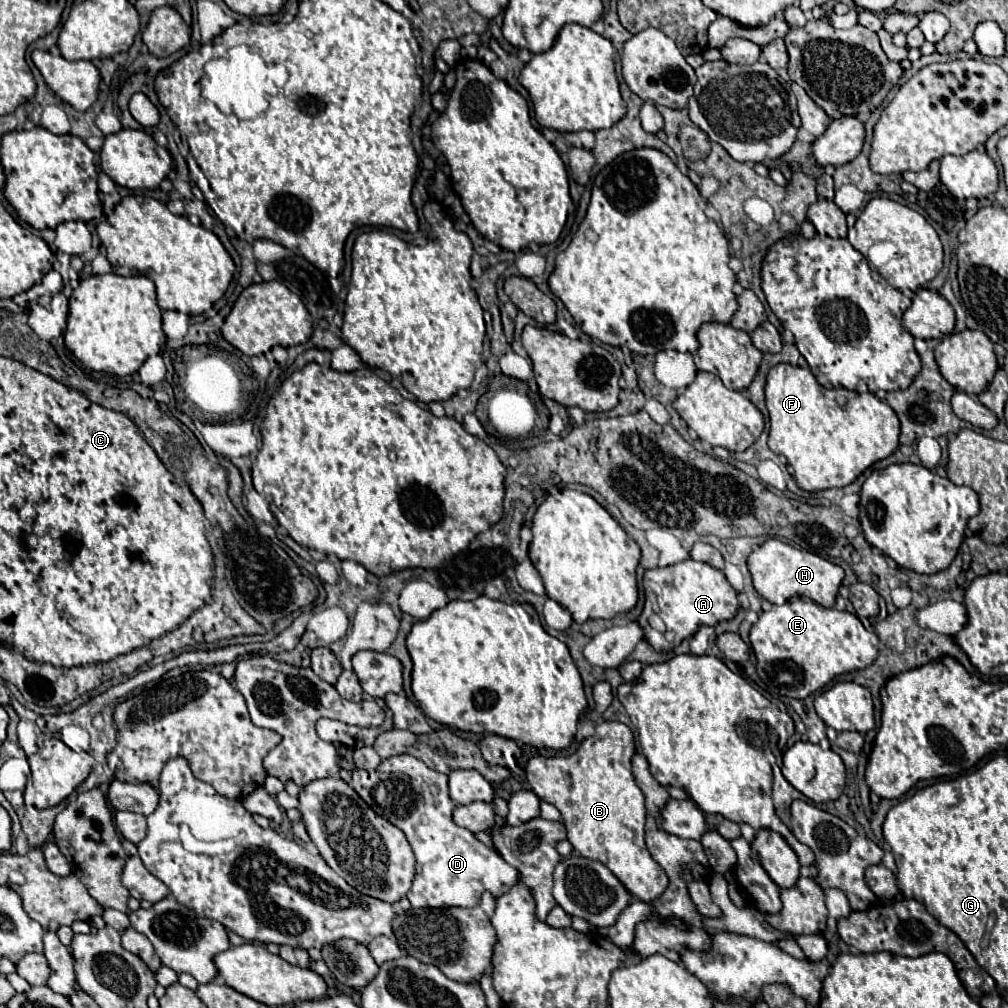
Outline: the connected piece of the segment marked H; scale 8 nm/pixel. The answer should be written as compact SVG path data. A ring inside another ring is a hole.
M769 538L765 544L753 550L747 560L747 566L753 576L755 590L771 604L785 604L793 596L805 596L825 608L833 608L839 586L845 576L841 566L807 550L797 550L777 538Z

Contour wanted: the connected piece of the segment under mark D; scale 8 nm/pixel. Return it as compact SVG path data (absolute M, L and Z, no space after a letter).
M399 754L385 758L375 770L353 770L351 786L379 816L387 818L391 824L395 824L405 832L417 858L415 880L411 890L407 892L407 898L413 908L451 908L451 906L473 908L481 902L483 892L491 892L493 898L499 898L517 884L519 872L513 866L509 866L493 848L479 842L473 832L459 828L453 822L451 812L455 804L447 794L447 776L427 768L419 758Z

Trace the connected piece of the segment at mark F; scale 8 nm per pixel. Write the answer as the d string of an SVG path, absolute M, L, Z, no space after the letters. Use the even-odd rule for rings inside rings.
M777 364L767 374L765 402L769 410L769 448L775 454L783 454L793 466L795 482L801 490L817 492L827 488L843 488L859 474L863 474L873 462L891 456L899 446L899 418L891 406L881 402L875 394L857 394L849 390L827 390L817 384L809 368L799 368L791 364ZM837 396L847 398L845 406L837 404Z

